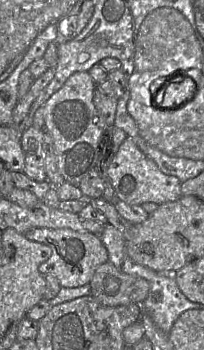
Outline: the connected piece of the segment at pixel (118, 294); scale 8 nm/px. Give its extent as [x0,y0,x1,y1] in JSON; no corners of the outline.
[90,261,150,306]

